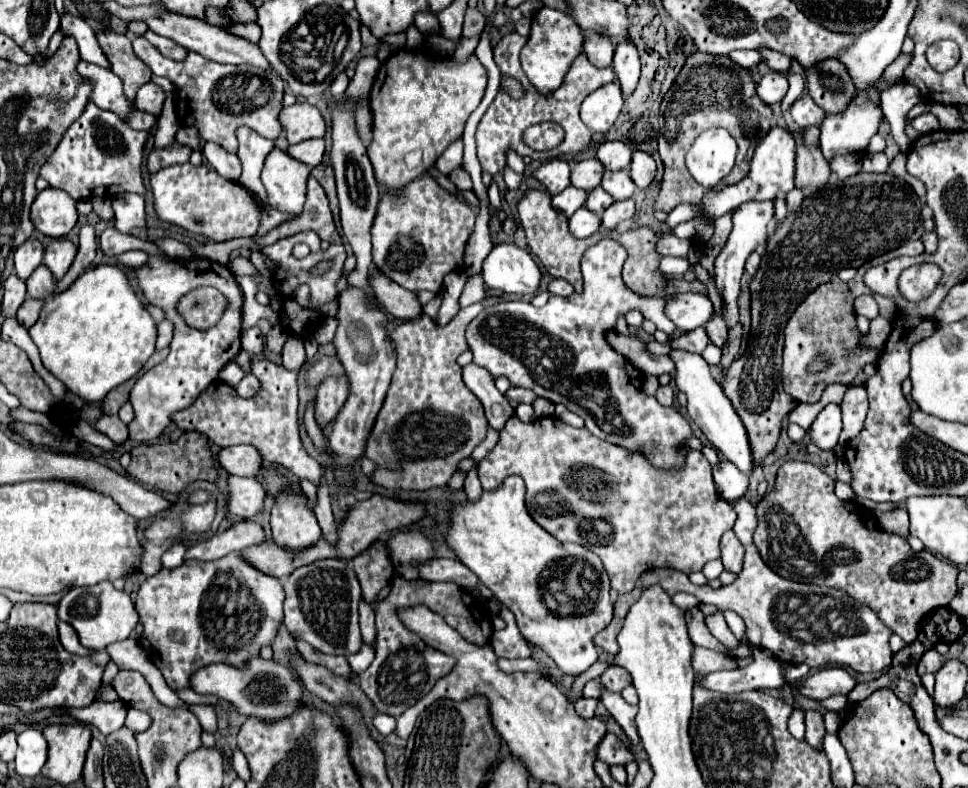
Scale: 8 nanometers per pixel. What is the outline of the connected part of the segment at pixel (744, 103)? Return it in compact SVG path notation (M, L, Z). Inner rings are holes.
M694 52L688 56L682 72L674 80L672 88L666 92L662 104L662 124L658 130L658 152L664 162L664 178L662 178L662 190L656 198L656 210L672 212L680 204L700 204L704 196L710 192L710 188L704 188L698 184L686 168L686 152L690 150L692 142L708 128L726 128L732 138L738 144L738 156L736 166L732 172L714 188L714 192L722 190L728 184L740 182L750 168L752 154L760 140L768 134L772 128L772 110L756 96L756 84L746 68L734 66L726 56L710 56Z

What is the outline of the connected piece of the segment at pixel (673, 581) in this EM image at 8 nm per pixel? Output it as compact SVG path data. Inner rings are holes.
M742 498L736 502L734 510L738 514L734 532L746 548L744 568L734 584L722 588L694 586L684 572L674 568L646 570L640 574L640 584L646 588L658 582L666 588L668 594L688 592L694 594L700 602L716 604L720 610L738 612L746 622L746 634L754 646L772 650L776 658L802 658L782 662L804 662L810 668L826 666L830 662L850 666L852 670L862 674L884 670L888 662L892 662L892 650L889 645L892 630L888 630L880 622L880 618L876 618L876 614L868 610L868 606L856 602L854 598L848 598L848 594L844 594L842 590L792 582L778 576L768 566L764 566L764 560L760 558L760 552L752 540L752 534L758 526L754 506L746 498ZM776 602L778 602L778 620L774 614Z

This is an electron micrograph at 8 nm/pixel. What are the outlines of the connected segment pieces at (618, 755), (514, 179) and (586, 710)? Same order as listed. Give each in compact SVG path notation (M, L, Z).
M606 734L604 742L600 742L598 760L606 764L628 764L634 760L634 754L630 752L630 748L622 746L622 740L616 734Z
M504 168L504 182L510 190L516 190L522 184L522 180L524 180L524 174L516 174L510 168Z
M580 698L574 702L576 706L576 712L582 716L582 718L592 718L594 716L594 710L598 706L598 700L596 698Z

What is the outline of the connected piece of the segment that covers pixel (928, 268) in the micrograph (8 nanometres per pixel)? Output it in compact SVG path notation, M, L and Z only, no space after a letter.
M936 264L906 268L898 278L898 290L906 302L922 302L940 284L942 270Z

